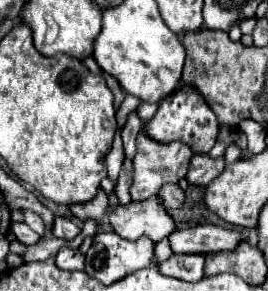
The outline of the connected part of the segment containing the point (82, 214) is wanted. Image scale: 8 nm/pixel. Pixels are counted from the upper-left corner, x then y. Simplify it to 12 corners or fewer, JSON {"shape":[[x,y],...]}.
{"shape":[[103,189],[91,203],[71,205],[83,223],[95,219],[97,227],[109,209],[109,195]]}

